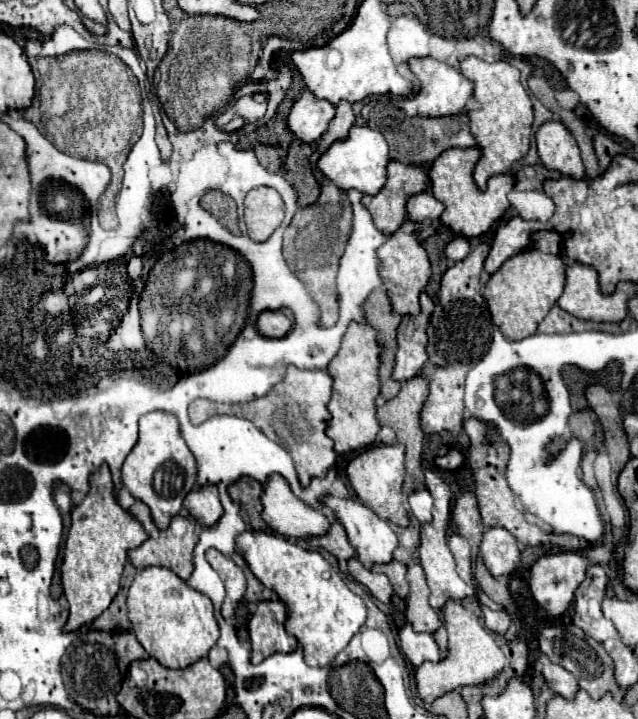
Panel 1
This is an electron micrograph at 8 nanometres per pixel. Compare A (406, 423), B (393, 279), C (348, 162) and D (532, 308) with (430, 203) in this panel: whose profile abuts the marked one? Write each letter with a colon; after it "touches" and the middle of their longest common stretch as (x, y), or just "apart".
A: apart
B: touches (420, 227)
C: apart
D: apart

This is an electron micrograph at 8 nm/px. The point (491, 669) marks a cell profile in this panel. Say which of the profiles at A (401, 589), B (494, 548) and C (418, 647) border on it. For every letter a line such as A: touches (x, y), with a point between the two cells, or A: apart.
A: apart
B: apart
C: touches (429, 662)

